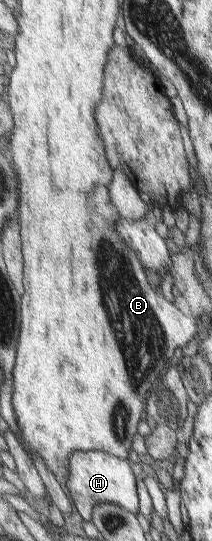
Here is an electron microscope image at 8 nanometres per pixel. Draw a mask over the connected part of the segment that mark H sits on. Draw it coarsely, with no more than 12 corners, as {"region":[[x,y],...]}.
{"region":[[72,457],[66,487],[83,520],[101,504],[140,515],[127,459]]}

